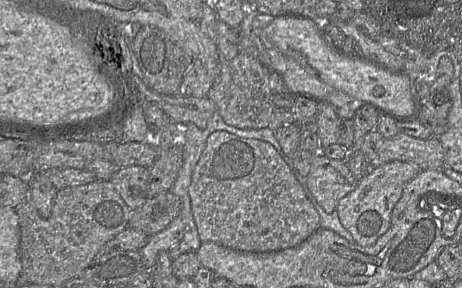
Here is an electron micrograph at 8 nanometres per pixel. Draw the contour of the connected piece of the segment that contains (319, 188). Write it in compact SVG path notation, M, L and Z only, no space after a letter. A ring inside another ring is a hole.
M315 153L309 174L306 176L309 191L327 212L336 211L340 200L352 192L360 180L350 171L346 161L327 158Z

